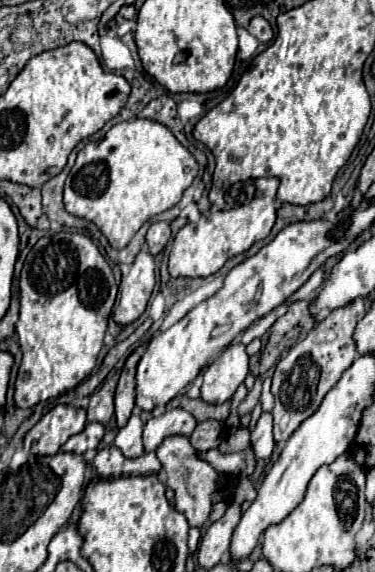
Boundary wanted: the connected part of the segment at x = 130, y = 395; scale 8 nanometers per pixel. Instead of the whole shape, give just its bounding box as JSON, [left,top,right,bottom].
[115,347,143,427]

